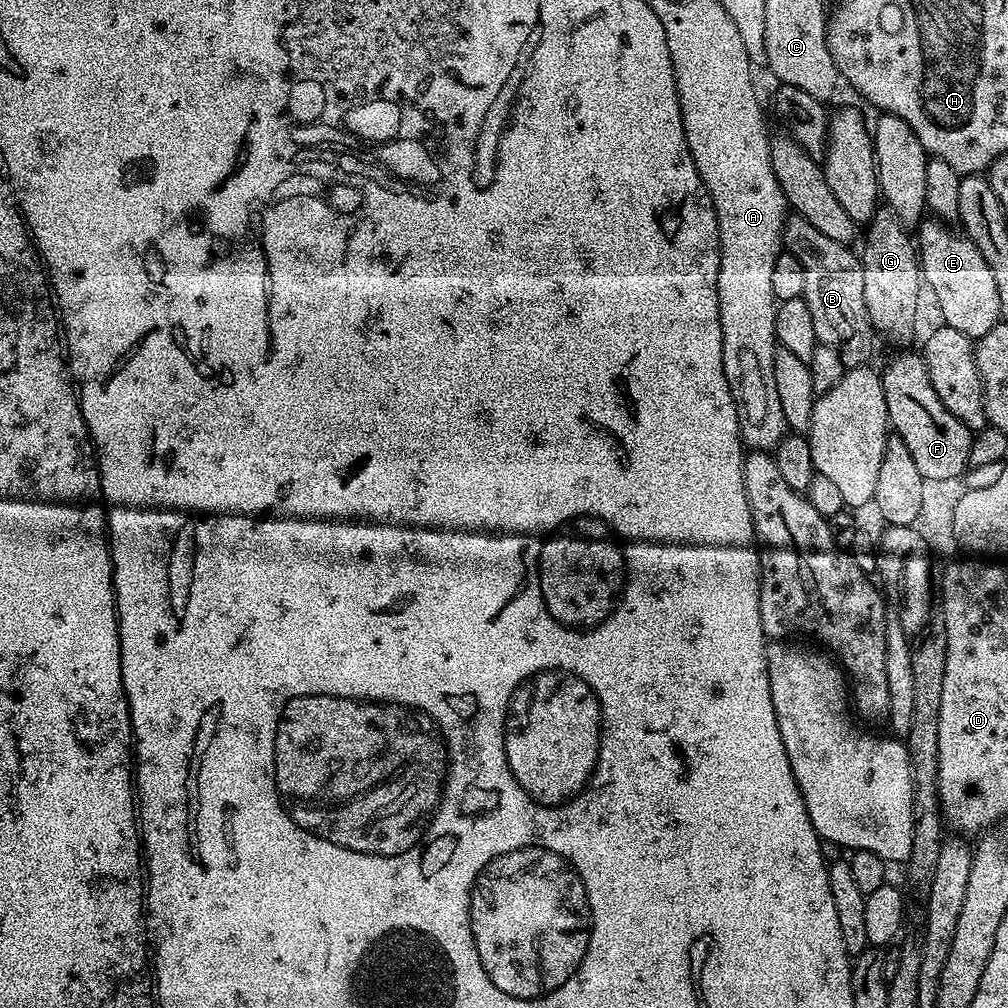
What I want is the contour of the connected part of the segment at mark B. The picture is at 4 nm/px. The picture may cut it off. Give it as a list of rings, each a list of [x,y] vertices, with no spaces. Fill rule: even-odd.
[[[795,214],[789,215],[784,222],[782,244],[787,251],[794,254],[794,258],[798,258],[798,262],[802,262],[802,268],[806,270],[806,290],[802,299],[810,306],[810,318],[814,318],[814,334],[817,341],[834,349],[842,358],[845,369],[867,365],[871,361],[868,359],[872,356],[874,325],[868,316],[868,307],[864,297],[864,265],[861,257],[857,253],[855,256],[849,245],[839,244],[826,238],[822,230],[814,230],[810,222],[806,222],[801,216]]]

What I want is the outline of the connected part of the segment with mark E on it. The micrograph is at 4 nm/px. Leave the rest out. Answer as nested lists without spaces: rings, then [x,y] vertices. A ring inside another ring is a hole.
[[[936,218],[925,219],[919,225],[920,275],[923,283],[927,287],[929,284],[936,295],[936,304],[944,315],[943,323],[954,330],[962,330],[962,334],[979,338],[1001,323],[998,286],[994,286],[994,274],[990,274],[986,258],[982,258],[972,241],[963,234],[955,236],[947,226]]]

